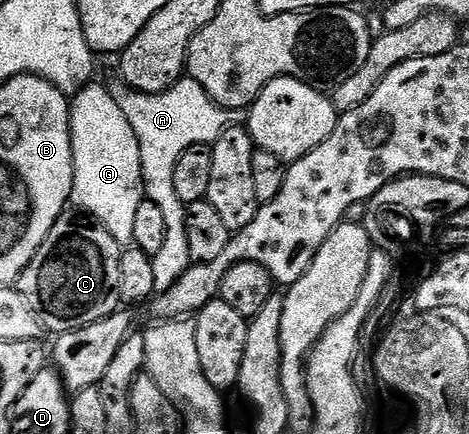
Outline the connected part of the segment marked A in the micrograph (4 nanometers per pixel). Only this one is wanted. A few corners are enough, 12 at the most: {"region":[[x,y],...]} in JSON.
{"region":[[193,79],[148,95],[117,81],[139,137],[145,193],[167,220],[152,256],[158,292],[191,266],[175,165],[245,111],[226,111]]}

